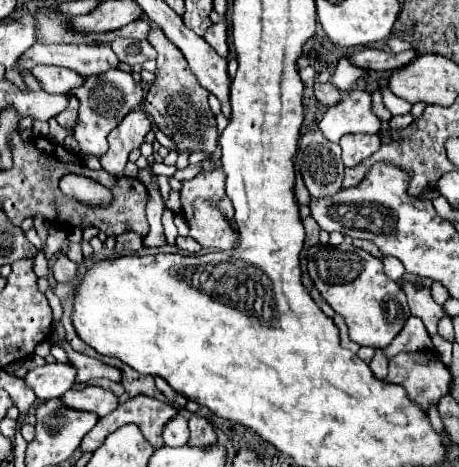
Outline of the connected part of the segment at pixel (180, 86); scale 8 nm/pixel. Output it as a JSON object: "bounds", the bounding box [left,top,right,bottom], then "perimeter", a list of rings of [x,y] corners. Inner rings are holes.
{"bounds":[145,26,217,152],"perimeter":[[[151,26],[149,38],[151,46],[157,50],[157,70],[155,70],[155,82],[149,88],[145,96],[145,112],[153,118],[157,128],[173,138],[173,142],[179,146],[179,152],[183,150],[207,150],[213,152],[217,146],[217,128],[215,128],[215,116],[209,110],[207,98],[209,92],[197,82],[197,76],[189,70],[185,56],[169,42],[161,28]]]}

